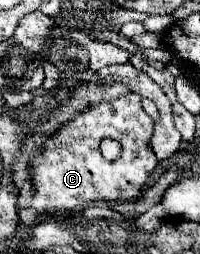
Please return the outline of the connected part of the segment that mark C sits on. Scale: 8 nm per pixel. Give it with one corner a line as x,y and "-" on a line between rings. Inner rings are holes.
133,94
111,102
99,102
87,106
73,120
65,122
31,160
31,184
33,196
31,206
19,208
19,222
23,226
35,226
43,214
73,212
93,202
121,204
137,200
143,192
143,184
157,166
157,156
151,148
153,122
143,108
133,110
-
113,138
121,142
123,154
115,162
103,160
99,154
99,142

